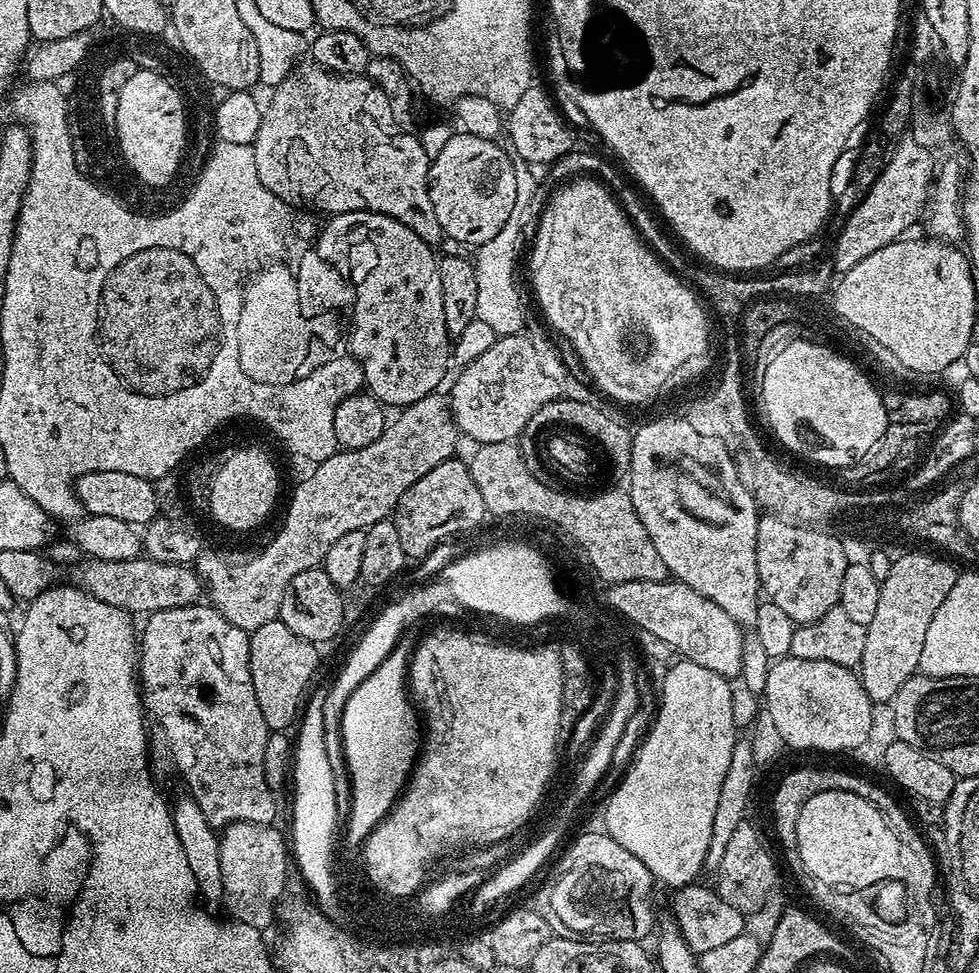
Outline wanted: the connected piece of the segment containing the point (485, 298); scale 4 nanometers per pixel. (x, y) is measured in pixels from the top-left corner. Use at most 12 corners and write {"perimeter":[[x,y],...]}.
{"perimeter":[[516,164],[516,216],[474,254],[477,320],[497,337],[525,331],[512,240],[532,196],[529,165]]}

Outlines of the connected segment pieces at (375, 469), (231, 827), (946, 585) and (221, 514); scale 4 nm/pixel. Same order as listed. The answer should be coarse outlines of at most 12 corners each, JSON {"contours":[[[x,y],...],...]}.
{"contours":[[[449,401],[407,405],[292,492],[261,552],[205,547],[206,600],[251,634],[291,579],[453,459]],[[276,826],[219,833],[223,907],[272,928],[290,844]],[[928,552],[893,559],[866,626],[861,684],[917,675],[957,575]],[[260,448],[230,453],[207,511],[248,532],[271,514],[280,472]]]}

